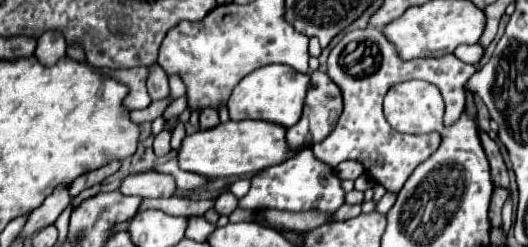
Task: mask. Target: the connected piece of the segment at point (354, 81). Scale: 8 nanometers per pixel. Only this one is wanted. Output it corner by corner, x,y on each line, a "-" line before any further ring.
379,28
353,30
345,34
345,38
331,50
327,66
329,66
327,74
341,88
343,112
333,132
323,142
315,144
311,150
321,162
333,168
345,160
361,162
365,166
365,172
387,192
399,192
403,188
411,172
423,160
427,160
431,152
437,150
437,146
441,144
441,136
439,132
413,136
413,134
399,134
397,130
393,130
383,116
385,92
393,88
393,84
399,84
405,80
425,80
429,84
435,84
441,90
441,96
445,100
445,126
449,126
459,120
465,108
463,84
475,72
475,66
463,64
453,54
447,54
441,58
417,58
417,60
405,62
397,56
393,44
385,40

